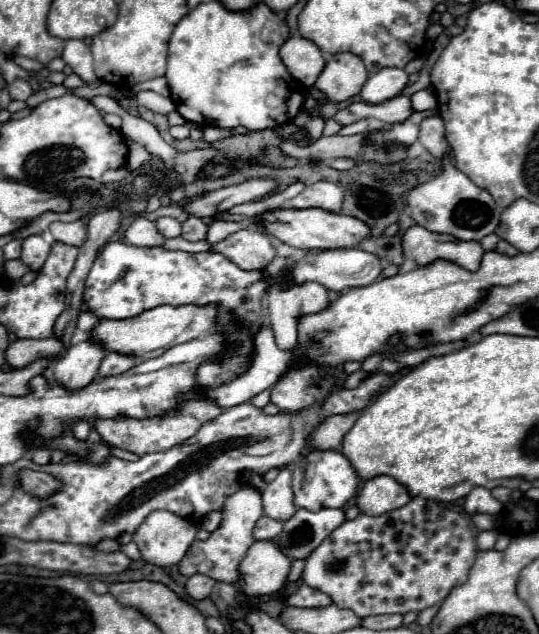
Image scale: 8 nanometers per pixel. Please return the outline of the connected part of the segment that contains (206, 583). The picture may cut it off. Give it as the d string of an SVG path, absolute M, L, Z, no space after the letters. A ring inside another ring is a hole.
M193 574L193 576L187 580L185 588L187 588L187 592L191 594L191 598L203 600L203 598L209 596L213 584L215 584L213 578L209 578L209 576L205 576L205 574Z

